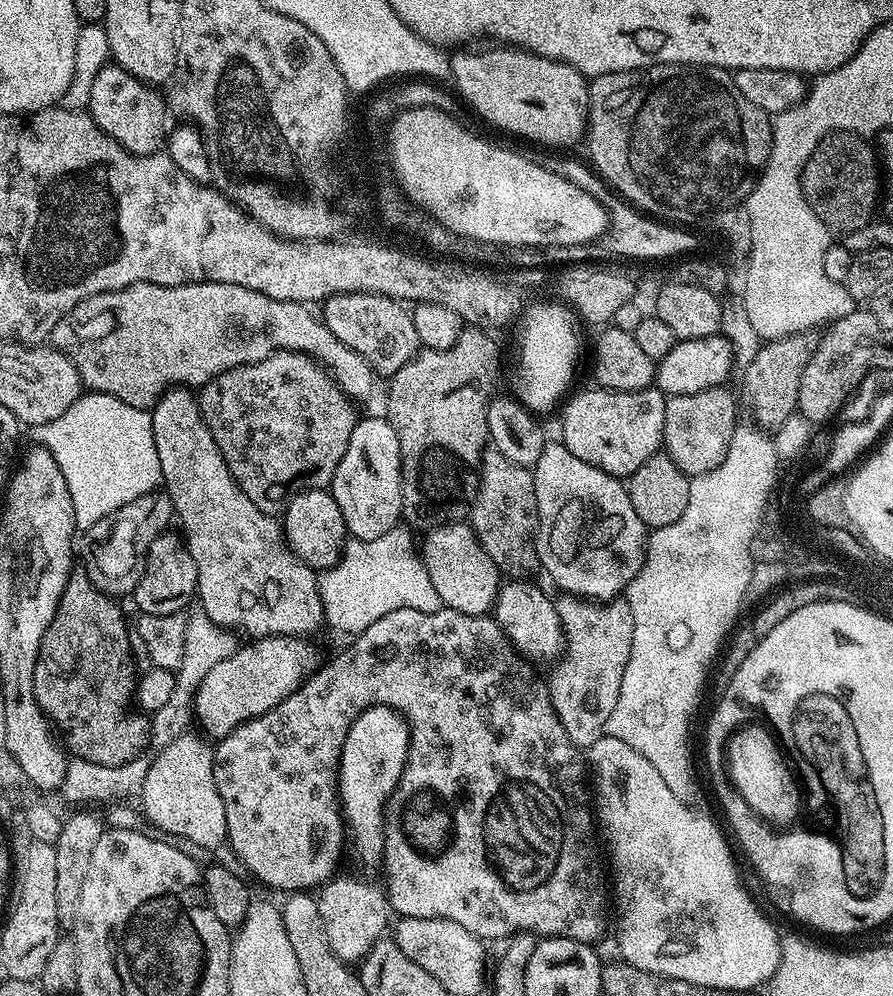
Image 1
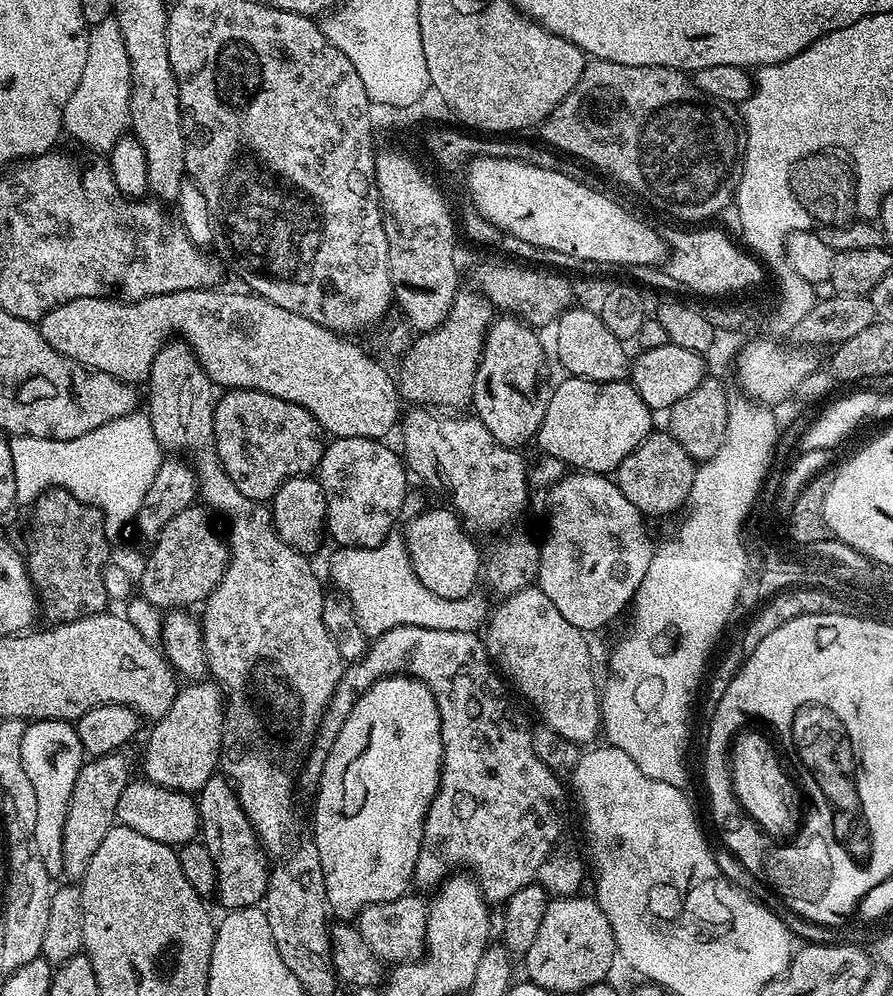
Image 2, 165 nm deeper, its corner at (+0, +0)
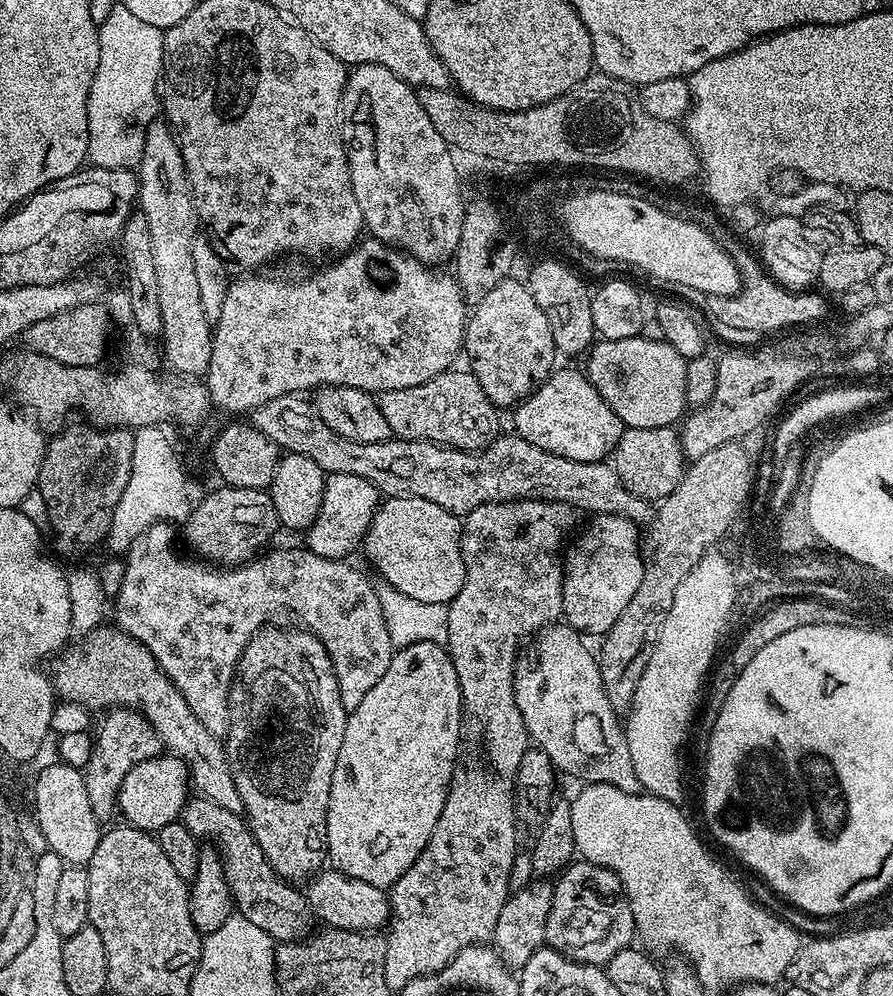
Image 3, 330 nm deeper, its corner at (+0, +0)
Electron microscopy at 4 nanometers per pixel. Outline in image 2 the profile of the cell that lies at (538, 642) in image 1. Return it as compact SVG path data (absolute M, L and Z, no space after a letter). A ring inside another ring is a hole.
M529 586L514 595L505 597L500 606L494 608L487 619L484 631L485 648L489 659L510 676L521 694L536 708L545 727L561 734L568 741L584 746L593 743L602 730L598 680L594 678L592 654L587 635L580 628L570 625L554 607L554 602L542 593L538 586Z

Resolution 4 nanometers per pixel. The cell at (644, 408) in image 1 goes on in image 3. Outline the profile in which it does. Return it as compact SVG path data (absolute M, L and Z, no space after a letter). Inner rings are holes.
M557 367L525 400L515 405L512 414L512 420L516 423L515 435L521 436L523 440L534 446L542 446L542 450L550 450L550 454L558 454L574 462L594 462L611 457L618 438L622 438L625 429L618 414L614 414L614 410L606 406L602 394L594 390L587 375L581 369L579 372L576 368Z

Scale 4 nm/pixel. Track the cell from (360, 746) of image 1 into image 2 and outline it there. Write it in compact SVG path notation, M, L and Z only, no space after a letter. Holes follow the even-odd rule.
M383 676L374 682L368 691L358 698L358 702L350 710L342 730L338 730L338 738L334 738L334 746L328 751L324 760L324 769L320 775L320 782L315 789L316 809L310 816L310 838L315 842L316 849L322 862L322 878L326 882L326 898L328 911L337 921L352 922L359 917L366 906L374 906L378 902L390 902L409 895L416 875L416 863L424 837L424 819L430 810L432 800L440 789L440 770L444 766L444 743L442 742L442 722L438 714L438 702L434 702L434 694L421 680L412 676Z

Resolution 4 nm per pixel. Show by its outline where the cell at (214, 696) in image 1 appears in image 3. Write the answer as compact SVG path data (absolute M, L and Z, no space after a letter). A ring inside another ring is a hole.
M161 754L146 762L138 762L130 774L126 774L126 782L120 787L118 801L119 811L129 825L141 828L143 832L155 834L162 826L170 826L170 822L180 820L184 805L190 799L190 781L188 767L179 756Z

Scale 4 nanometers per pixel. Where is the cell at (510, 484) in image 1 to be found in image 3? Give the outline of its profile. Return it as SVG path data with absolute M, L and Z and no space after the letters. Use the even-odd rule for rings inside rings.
M449 370L422 382L422 386L406 386L406 390L379 393L382 418L390 422L393 437L402 440L429 440L460 448L464 452L479 452L492 443L501 431L498 409L486 398L486 390L471 370Z

